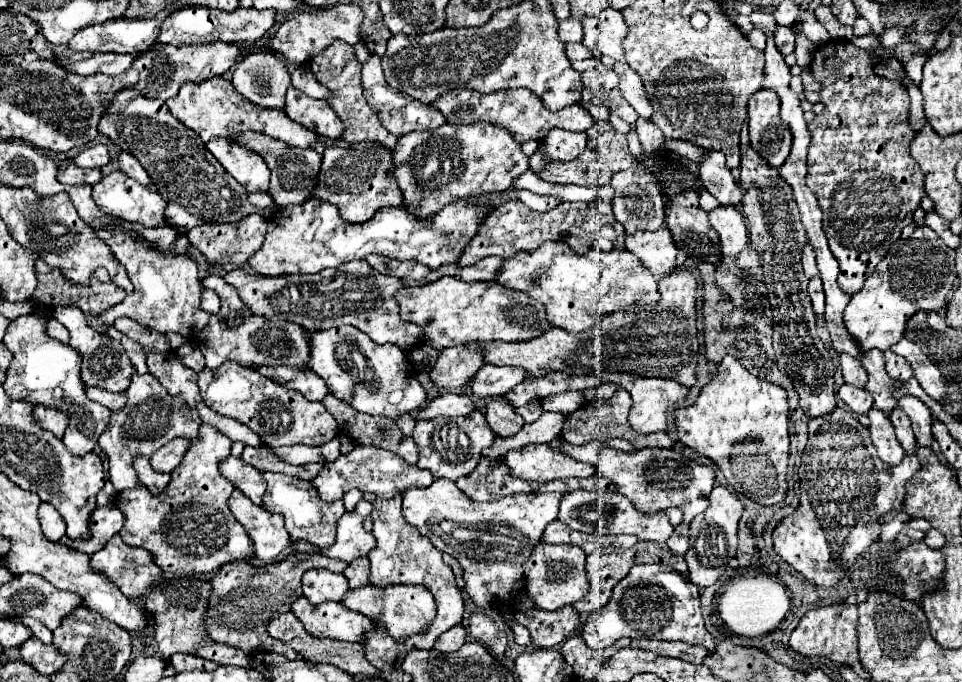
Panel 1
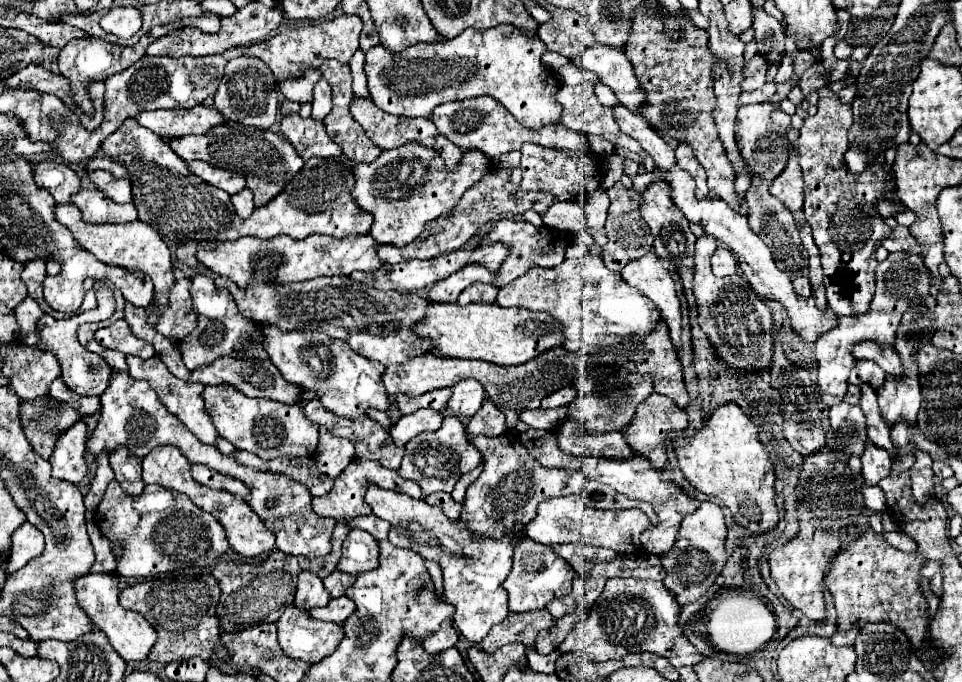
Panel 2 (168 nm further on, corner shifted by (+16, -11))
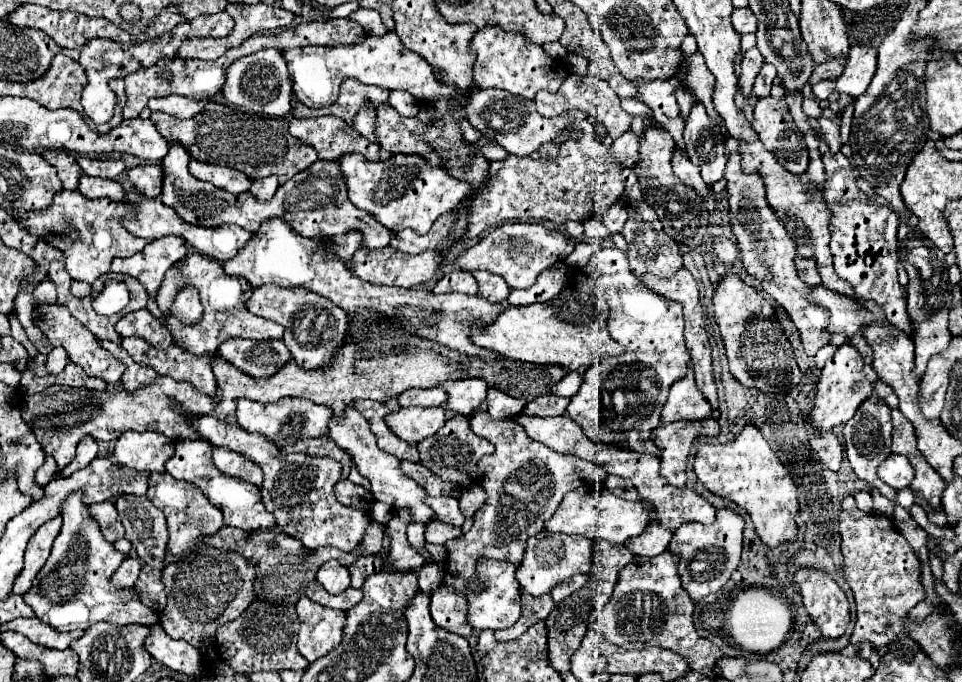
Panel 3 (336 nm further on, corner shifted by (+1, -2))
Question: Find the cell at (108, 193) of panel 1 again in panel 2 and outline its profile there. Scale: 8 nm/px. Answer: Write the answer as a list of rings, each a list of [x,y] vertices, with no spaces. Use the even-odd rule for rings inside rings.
[[[84,187],[72,195],[72,203],[84,213],[84,219],[88,223],[128,223],[138,219],[134,203],[120,205],[106,197],[100,189]]]

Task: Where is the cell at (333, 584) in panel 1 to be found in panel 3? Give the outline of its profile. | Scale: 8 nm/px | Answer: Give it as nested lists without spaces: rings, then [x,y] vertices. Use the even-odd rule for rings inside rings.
[[[327,560],[317,572],[317,582],[329,594],[341,594],[345,588],[349,588],[349,570],[337,560]]]

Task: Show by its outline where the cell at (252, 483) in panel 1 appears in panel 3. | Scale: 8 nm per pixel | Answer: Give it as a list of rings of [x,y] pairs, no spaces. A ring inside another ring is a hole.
[[[213,450],[213,464],[227,476],[261,486],[263,470],[233,450]]]

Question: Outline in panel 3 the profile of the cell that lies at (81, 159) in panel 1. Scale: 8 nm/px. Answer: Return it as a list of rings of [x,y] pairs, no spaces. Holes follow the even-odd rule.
[[[141,164],[135,168],[127,170],[127,180],[135,190],[139,190],[141,196],[147,198],[157,198],[161,194],[161,180],[163,180],[163,170],[157,164]]]

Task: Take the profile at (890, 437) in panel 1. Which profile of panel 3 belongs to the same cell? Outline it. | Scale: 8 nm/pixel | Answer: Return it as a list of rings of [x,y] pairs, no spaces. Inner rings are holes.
[[[889,454],[877,468],[877,476],[895,490],[903,490],[913,480],[913,470],[901,454]]]

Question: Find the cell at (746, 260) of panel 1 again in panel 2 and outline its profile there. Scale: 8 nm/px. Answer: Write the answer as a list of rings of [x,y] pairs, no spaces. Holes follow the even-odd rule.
[[[718,247],[712,255],[712,269],[718,273],[718,275],[732,275],[736,273],[736,257],[726,249],[726,247]]]

